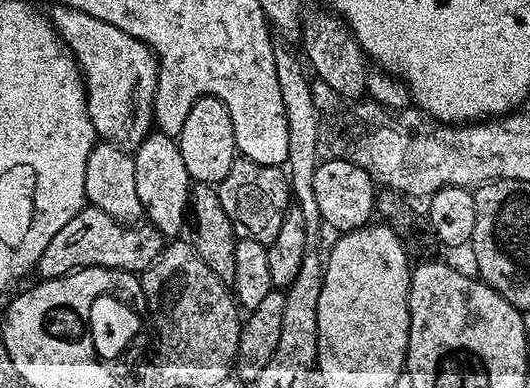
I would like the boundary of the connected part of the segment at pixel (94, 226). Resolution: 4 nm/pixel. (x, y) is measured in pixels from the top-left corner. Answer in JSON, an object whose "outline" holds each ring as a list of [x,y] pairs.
{"outline":[[[84,207],[53,239],[49,239],[49,247],[41,251],[41,259],[37,266],[40,278],[64,277],[66,273],[74,273],[77,269],[89,267],[105,267],[120,269],[130,273],[142,274],[159,257],[165,238],[149,223],[122,225],[117,219],[105,215],[105,211]]]}

